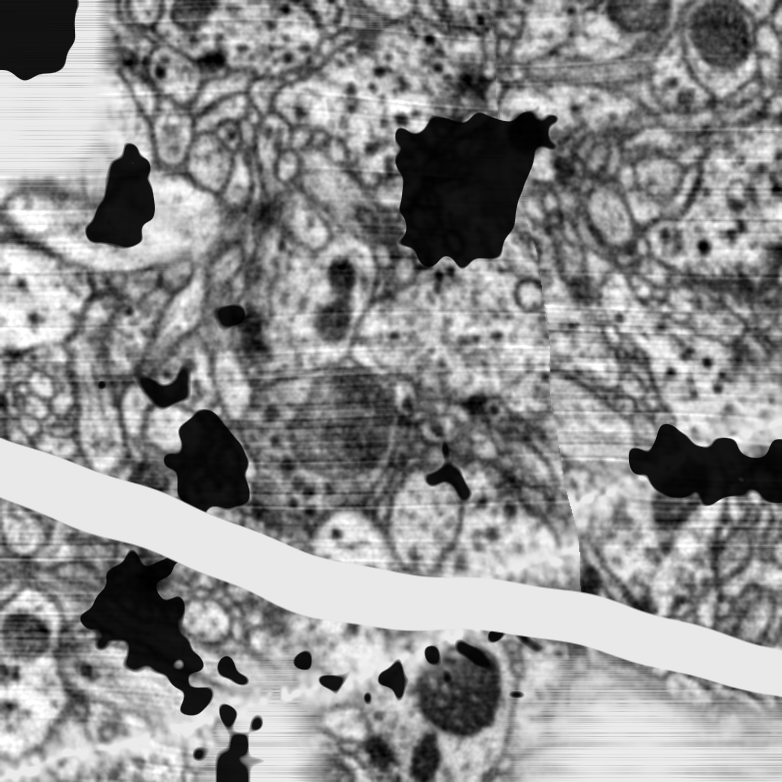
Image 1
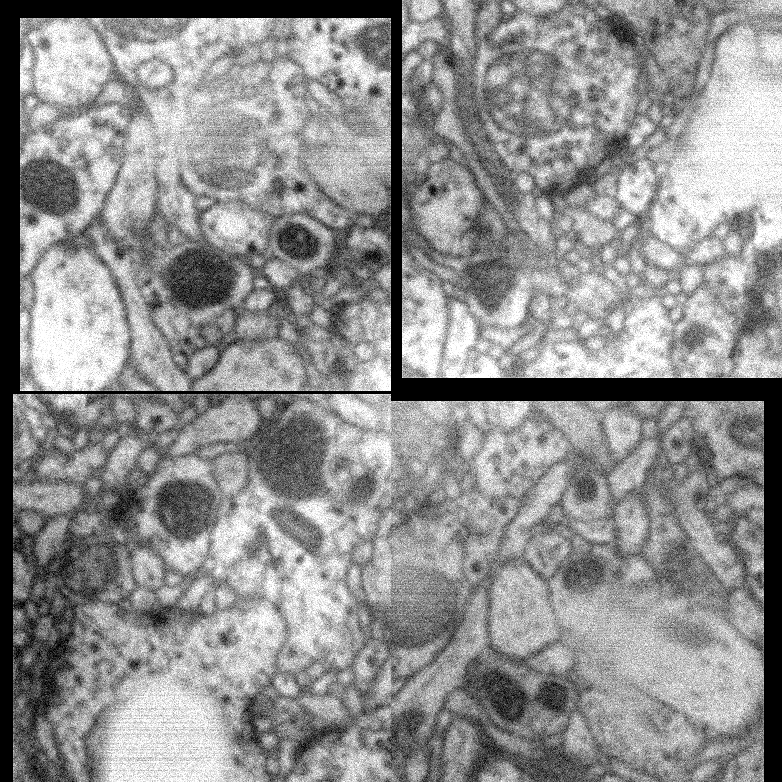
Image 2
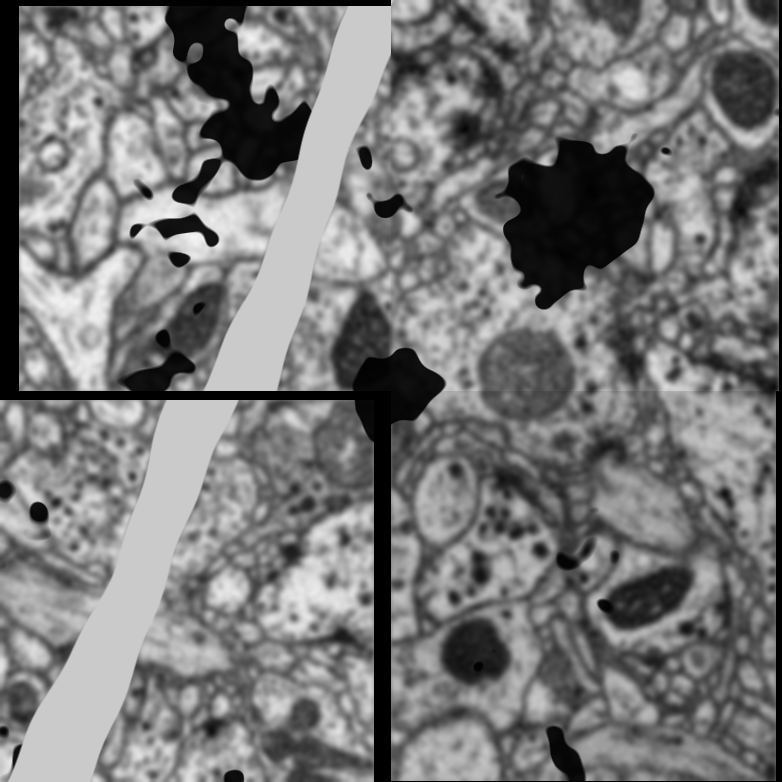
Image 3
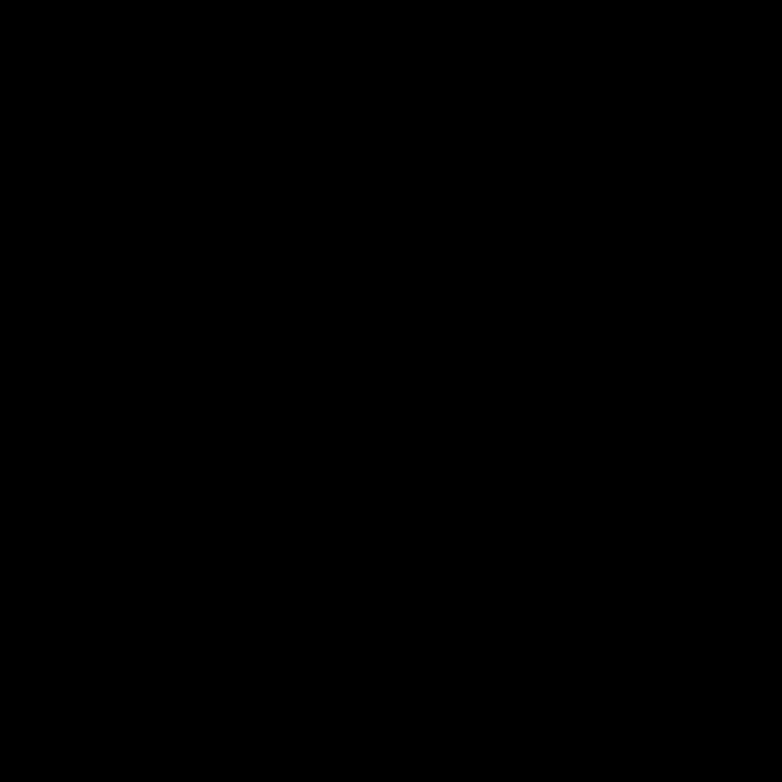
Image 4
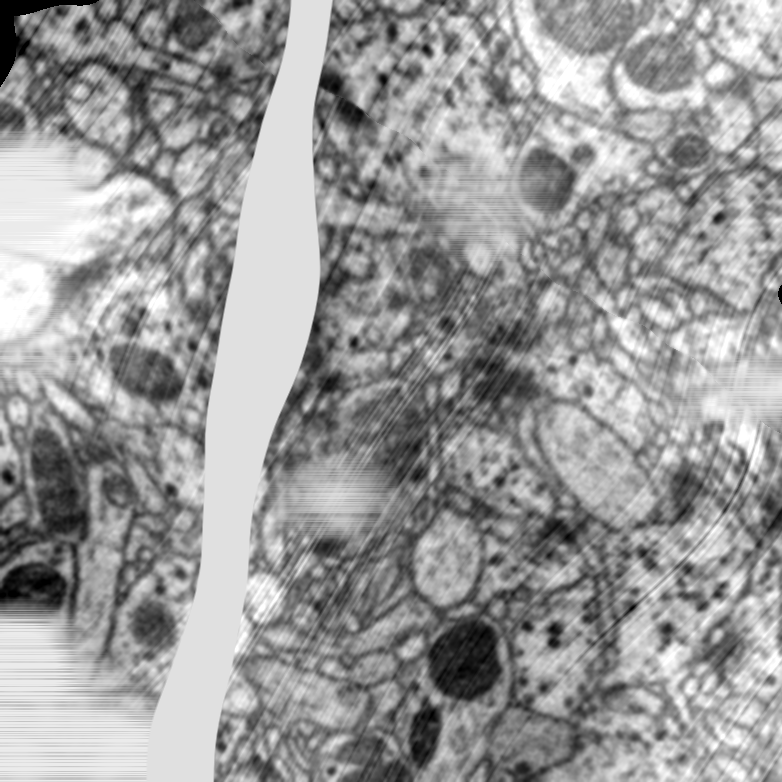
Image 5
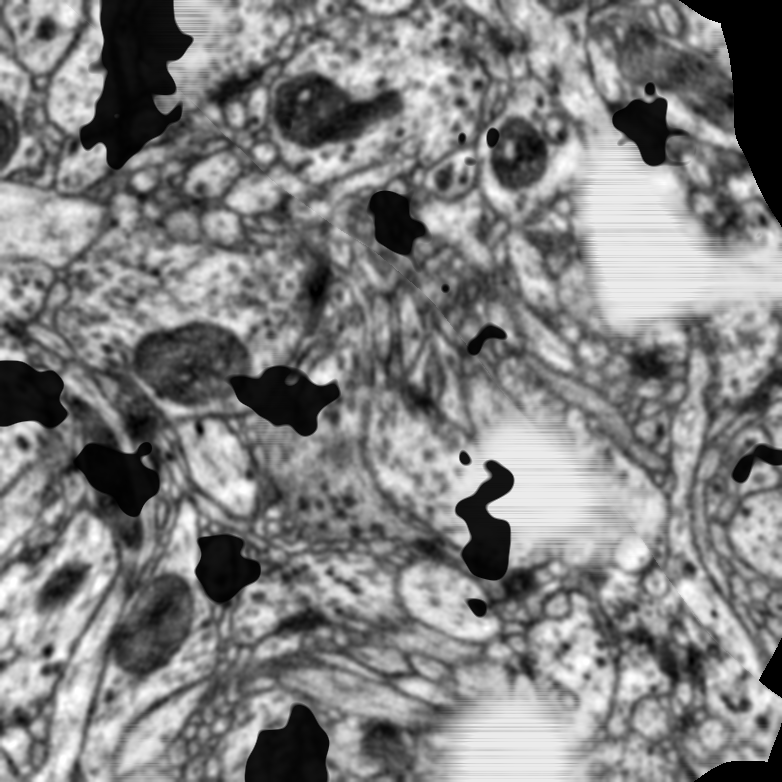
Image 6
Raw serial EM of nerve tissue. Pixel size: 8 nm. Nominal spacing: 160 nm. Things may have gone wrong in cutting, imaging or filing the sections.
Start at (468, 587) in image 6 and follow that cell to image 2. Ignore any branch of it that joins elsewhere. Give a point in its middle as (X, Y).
(72, 64)

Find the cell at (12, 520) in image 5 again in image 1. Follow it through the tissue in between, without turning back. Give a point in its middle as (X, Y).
(24, 534)

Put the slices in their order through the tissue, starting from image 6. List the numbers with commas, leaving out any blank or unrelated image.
6, 5, 1, 3, 2

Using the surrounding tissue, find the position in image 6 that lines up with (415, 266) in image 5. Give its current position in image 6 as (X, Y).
(352, 204)

